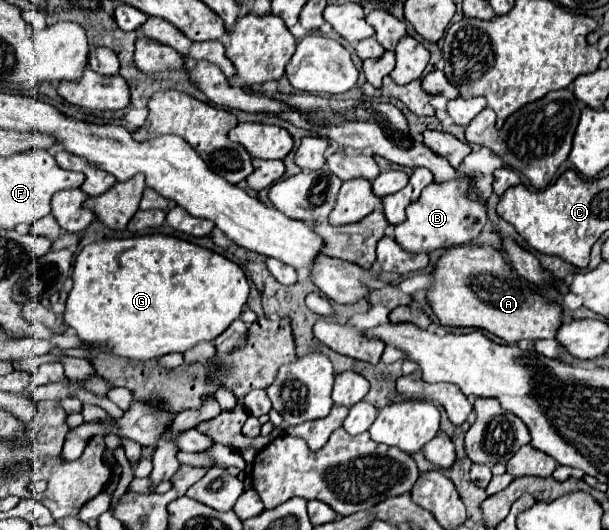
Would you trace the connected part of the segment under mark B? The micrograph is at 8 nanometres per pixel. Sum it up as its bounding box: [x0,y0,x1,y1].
[394,175,492,253]

